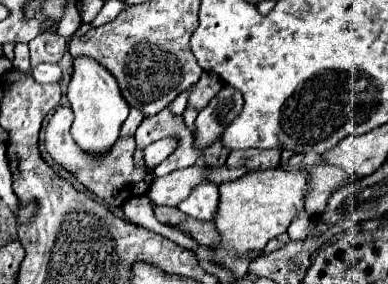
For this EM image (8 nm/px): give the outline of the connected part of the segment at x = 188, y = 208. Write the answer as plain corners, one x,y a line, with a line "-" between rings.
206,182
206,184
200,184
200,188
194,188
192,194
178,204
178,210
182,210
184,214
188,214
196,220
212,222
218,204
220,204
218,186

